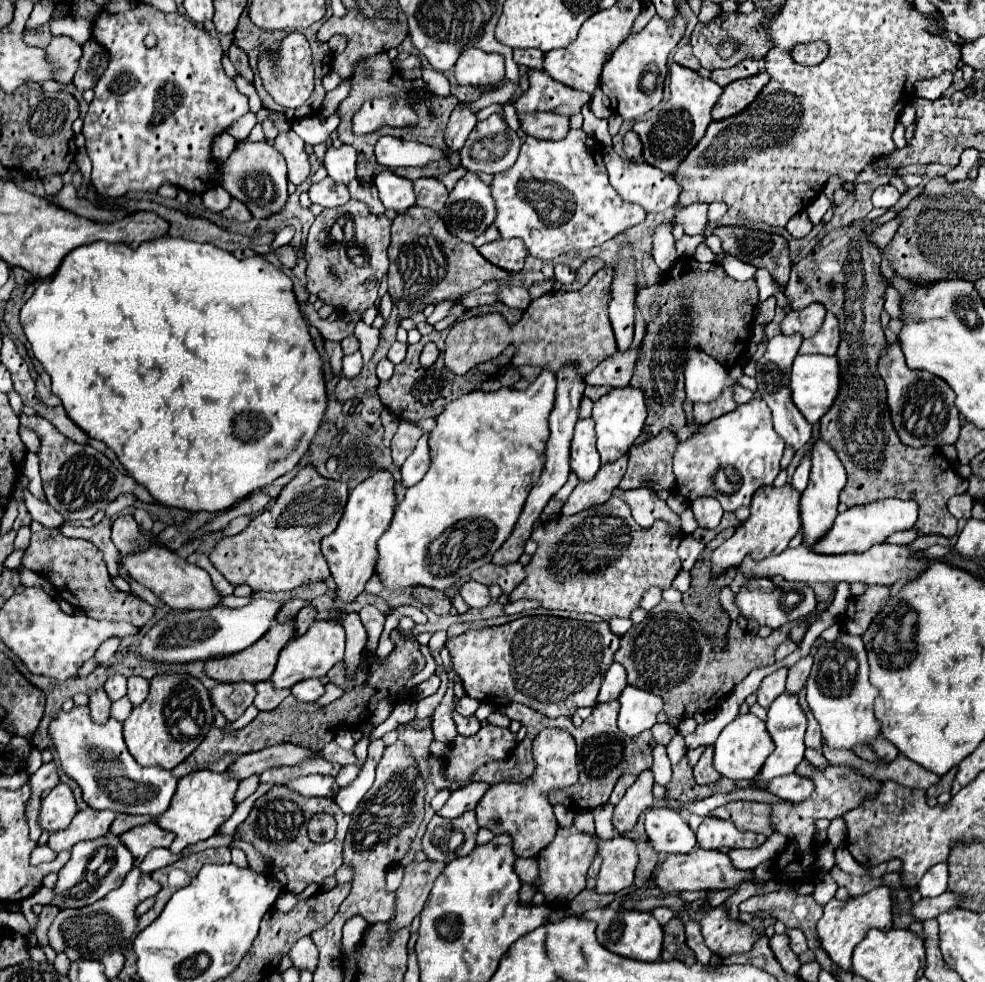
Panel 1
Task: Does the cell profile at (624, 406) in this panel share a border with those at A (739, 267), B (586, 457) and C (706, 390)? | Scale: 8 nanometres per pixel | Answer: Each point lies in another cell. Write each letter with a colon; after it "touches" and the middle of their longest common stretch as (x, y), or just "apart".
A: apart
B: touches (595, 440)
C: apart

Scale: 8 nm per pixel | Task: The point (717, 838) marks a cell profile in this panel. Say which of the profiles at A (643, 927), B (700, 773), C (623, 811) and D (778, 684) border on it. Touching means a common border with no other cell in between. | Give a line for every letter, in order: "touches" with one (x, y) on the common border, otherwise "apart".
A: apart
B: apart
C: apart
D: apart

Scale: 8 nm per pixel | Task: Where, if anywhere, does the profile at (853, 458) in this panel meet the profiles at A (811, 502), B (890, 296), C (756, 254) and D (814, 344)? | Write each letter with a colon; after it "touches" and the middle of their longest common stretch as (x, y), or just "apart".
A: touches (842, 465)
B: touches (883, 297)
C: touches (788, 278)
D: touches (838, 329)

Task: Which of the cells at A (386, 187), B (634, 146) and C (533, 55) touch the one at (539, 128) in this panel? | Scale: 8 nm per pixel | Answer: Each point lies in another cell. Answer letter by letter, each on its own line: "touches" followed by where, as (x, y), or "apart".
A: apart
B: apart
C: apart

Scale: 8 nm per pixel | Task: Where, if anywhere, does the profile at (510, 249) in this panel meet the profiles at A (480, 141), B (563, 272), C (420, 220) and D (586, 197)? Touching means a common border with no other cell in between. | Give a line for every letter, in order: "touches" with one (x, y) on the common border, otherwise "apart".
A: apart
B: apart
C: touches (493, 263)
D: touches (521, 242)

